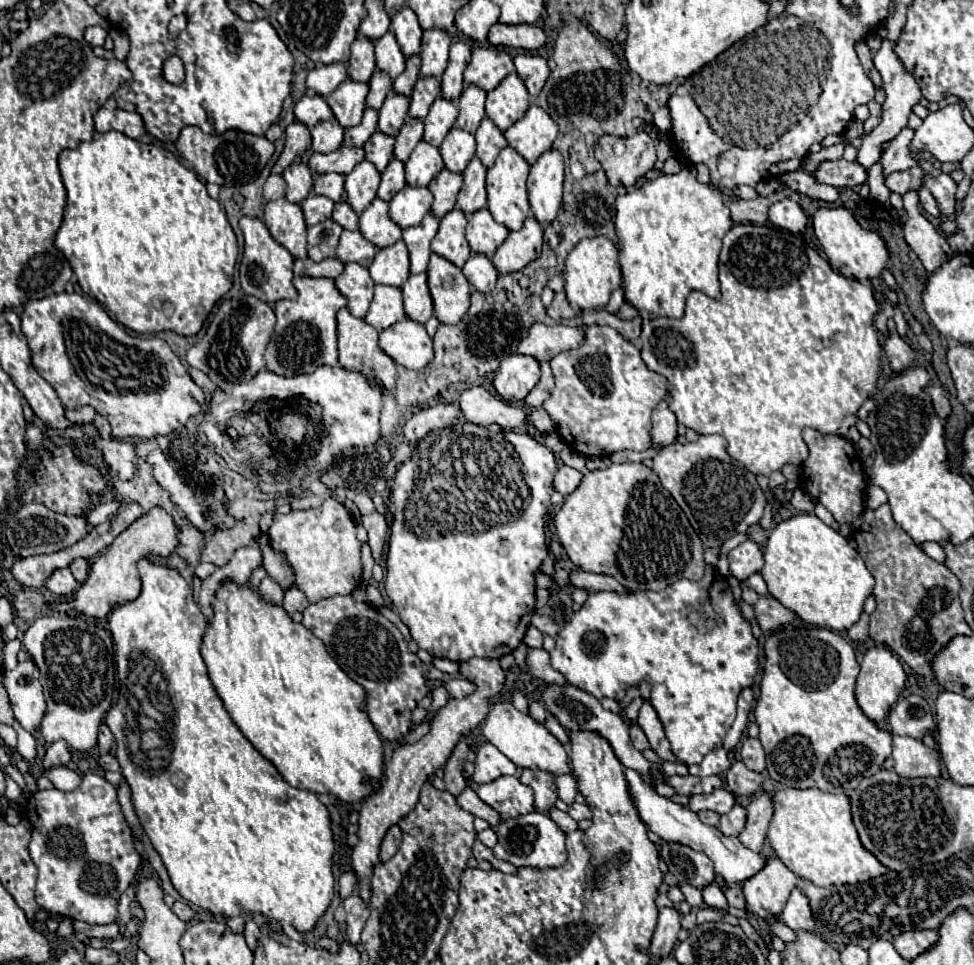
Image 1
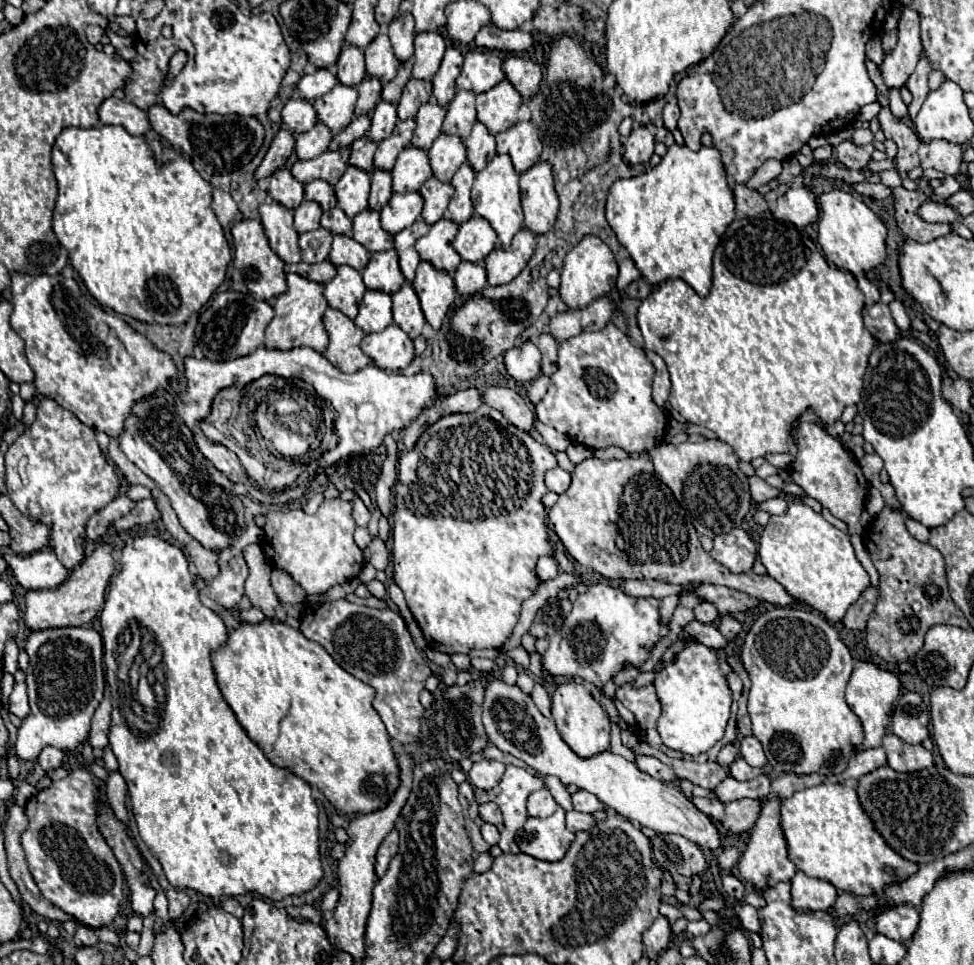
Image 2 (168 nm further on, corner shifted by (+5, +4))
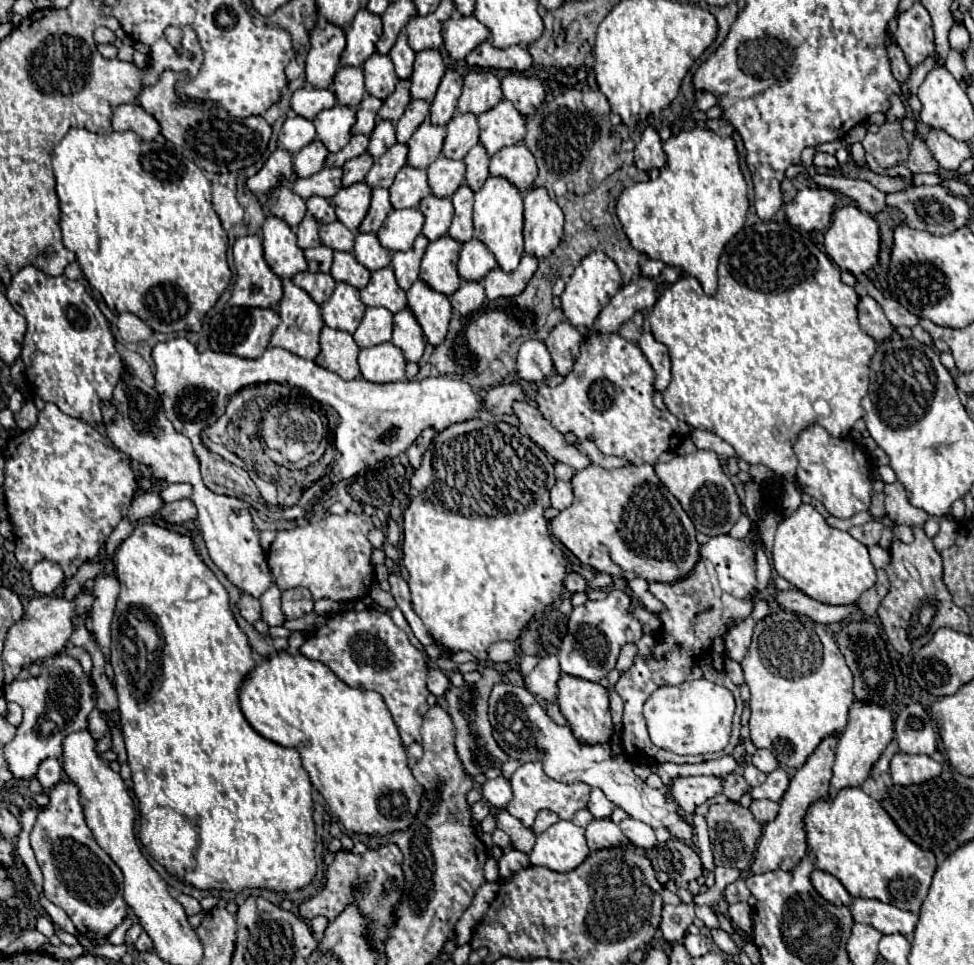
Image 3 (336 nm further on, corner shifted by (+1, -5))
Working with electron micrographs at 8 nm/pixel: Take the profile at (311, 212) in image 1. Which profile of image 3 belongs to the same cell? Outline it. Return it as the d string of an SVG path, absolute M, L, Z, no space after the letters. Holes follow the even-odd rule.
M306 214L306 216L304 216L304 220L300 222L296 234L298 234L298 246L300 246L302 250L320 246L320 238L318 238L318 222L314 220L312 214Z

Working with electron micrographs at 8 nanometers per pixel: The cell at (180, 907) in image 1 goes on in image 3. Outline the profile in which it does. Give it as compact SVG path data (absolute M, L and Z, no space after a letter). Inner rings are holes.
M178 894L178 902L184 906L184 910L186 910L188 916L194 916L194 914L198 914L202 910L200 902L196 898L188 896L188 894Z

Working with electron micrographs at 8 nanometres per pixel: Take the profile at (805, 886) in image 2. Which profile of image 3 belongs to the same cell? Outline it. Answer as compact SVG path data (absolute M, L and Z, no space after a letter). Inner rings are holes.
M814 870L812 884L820 892L820 896L826 898L828 902L832 902L836 906L850 906L852 904L852 896L842 886L842 882L838 878L834 878L832 874L826 874L822 870Z

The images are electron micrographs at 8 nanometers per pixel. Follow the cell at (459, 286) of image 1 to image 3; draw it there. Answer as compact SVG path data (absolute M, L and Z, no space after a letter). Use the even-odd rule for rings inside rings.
M418 280L406 292L406 298L408 298L408 310L414 314L416 322L420 324L426 342L430 342L432 346L442 344L452 314L448 296L434 292L422 280Z

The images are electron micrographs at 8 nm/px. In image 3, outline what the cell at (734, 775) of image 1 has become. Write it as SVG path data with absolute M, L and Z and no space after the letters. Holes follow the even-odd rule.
M748 764L748 766L744 768L744 778L746 778L746 782L748 782L750 786L760 786L760 784L766 780L766 774L760 772L756 766Z

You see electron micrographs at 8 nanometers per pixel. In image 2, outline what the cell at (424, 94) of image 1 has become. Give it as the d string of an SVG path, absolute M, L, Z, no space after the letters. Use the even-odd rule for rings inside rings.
M410 79L398 103L398 119L414 119L418 107L432 99L432 83L422 79Z

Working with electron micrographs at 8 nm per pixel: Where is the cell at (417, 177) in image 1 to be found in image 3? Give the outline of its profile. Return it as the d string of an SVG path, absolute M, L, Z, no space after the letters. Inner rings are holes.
M404 166L394 184L390 186L390 204L392 208L416 208L422 198L430 196L430 186L426 170Z

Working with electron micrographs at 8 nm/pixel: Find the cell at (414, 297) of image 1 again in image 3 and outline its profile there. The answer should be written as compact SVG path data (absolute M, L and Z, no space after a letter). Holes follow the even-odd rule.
M408 308L398 312L394 316L394 334L392 334L392 344L398 346L406 358L406 362L418 362L424 354L424 334L422 328L418 326L416 318Z

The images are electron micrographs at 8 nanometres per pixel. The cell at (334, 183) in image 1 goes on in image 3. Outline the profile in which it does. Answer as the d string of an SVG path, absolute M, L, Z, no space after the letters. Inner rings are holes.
M312 196L306 200L306 208L308 212L316 218L316 222L320 224L330 224L336 220L336 214L334 214L334 208L330 206L330 202L326 198L320 198L320 196Z

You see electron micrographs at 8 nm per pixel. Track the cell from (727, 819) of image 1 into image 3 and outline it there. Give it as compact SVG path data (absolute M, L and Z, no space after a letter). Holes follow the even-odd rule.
M754 800L750 804L750 810L752 810L754 818L760 824L766 824L766 822L770 822L770 820L776 818L776 814L780 810L780 804L778 802L770 802L770 800Z

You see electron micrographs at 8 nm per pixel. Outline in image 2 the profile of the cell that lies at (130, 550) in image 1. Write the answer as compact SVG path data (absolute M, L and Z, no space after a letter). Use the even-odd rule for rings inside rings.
M102 543L94 549L92 555L88 555L82 565L78 565L66 583L62 583L56 589L42 589L42 591L28 591L26 593L26 613L24 621L30 631L36 629L52 629L52 627L78 627L90 623L98 611L104 605L104 593L114 577L118 573L118 561L112 557L114 545Z

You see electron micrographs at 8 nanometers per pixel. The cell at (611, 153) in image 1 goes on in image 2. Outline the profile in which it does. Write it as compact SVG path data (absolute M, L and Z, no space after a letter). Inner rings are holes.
M642 125L634 127L632 133L624 139L624 159L632 165L636 163L648 163L654 155L654 135Z

